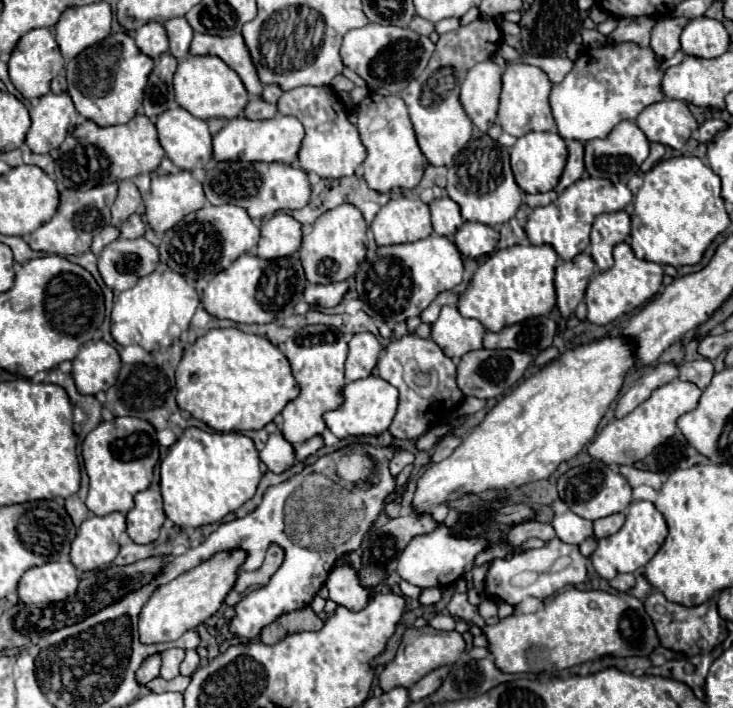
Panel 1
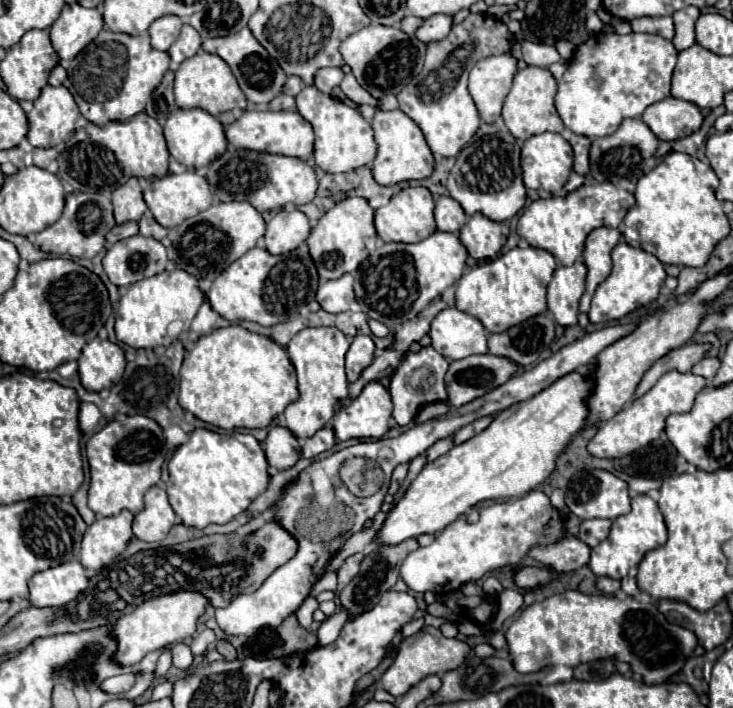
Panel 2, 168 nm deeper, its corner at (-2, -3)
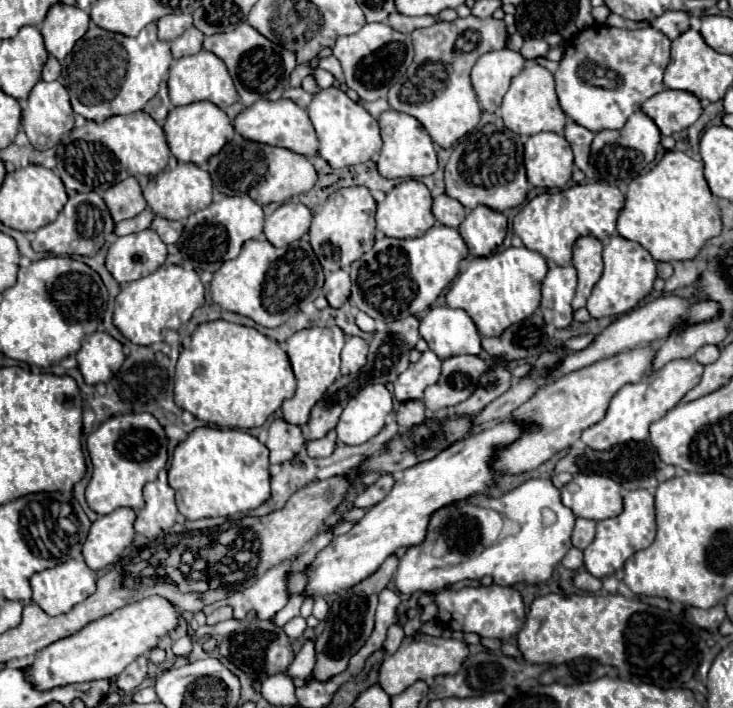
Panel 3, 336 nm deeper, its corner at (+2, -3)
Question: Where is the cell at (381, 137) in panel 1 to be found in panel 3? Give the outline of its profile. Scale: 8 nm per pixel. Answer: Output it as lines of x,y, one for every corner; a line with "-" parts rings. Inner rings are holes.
387,110
379,116
383,148
377,160
377,170
383,178
421,178
437,170
437,154
425,128
409,114

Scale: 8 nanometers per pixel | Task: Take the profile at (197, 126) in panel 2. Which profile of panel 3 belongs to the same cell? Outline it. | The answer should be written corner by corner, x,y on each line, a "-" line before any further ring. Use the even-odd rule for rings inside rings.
193,102
187,106
171,108
163,130
167,136
167,144
171,148
171,154
179,162
193,162
197,166
207,164
207,160
215,156
235,134
233,124
227,118
227,114
211,102

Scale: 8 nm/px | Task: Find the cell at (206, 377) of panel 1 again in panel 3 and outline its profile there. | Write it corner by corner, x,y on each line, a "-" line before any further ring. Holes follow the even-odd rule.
225,320
205,322
197,326
191,336
191,346
179,356
175,373
175,404
195,418
217,424
221,428
255,428
263,426
267,418
281,408
283,400
295,394
295,376
287,354
275,340
269,340
255,328
231,324

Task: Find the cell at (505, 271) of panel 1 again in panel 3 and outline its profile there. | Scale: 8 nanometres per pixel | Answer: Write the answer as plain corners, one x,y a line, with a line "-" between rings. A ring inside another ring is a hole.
525,246
507,248
485,258
473,258
469,268
459,274
449,292
447,304
465,310
483,336
499,336
511,324
531,316
541,302
541,282
547,274
547,260

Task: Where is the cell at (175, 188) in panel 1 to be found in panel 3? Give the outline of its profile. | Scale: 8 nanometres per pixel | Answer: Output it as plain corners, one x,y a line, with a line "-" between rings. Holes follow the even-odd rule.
170,156
168,165
161,174
153,176
149,184
143,188
143,198
147,206
161,218
167,220
185,220
189,214
207,208
211,204
213,184
205,170
193,163
179,162
174,156

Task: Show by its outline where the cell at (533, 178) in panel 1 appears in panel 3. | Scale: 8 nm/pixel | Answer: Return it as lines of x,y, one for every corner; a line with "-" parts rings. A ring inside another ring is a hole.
555,132
529,136
523,154
527,180
541,188
565,188
571,180
573,154
569,142

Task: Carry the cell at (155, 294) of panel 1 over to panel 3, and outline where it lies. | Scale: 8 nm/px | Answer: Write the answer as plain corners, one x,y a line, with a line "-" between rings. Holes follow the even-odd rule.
163,264
157,272
133,282
120,284
120,288
119,296
115,298
113,322
127,340
141,346
151,346
155,342
161,342
165,322
171,316
179,316
181,322
187,324
191,314
205,302
203,284
197,272
175,264

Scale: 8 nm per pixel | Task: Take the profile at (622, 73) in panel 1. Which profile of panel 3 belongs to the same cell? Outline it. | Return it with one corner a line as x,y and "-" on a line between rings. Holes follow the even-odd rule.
595,24
579,32
567,48
555,72
557,98
563,112
579,126
601,132
619,130
645,100
663,90
663,72
669,64
671,40
655,30
619,30

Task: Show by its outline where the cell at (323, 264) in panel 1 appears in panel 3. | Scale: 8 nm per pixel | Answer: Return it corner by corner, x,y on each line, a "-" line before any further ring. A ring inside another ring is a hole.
363,186
341,188
333,192
325,206
315,212
311,228
309,228
309,242
313,252
317,254
325,272
347,270
355,260
365,254
365,246
373,240
375,234
375,200
371,198
369,190

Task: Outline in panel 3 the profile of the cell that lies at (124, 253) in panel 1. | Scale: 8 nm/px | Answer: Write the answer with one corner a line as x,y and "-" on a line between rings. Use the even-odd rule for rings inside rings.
153,230
129,234
117,238
105,258
105,266
111,276
123,284
153,274
167,258
167,246

